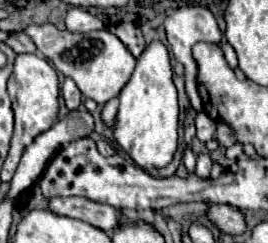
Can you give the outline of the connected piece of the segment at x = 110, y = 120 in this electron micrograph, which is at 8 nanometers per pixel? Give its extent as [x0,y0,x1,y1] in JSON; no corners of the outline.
[101,99,119,127]

